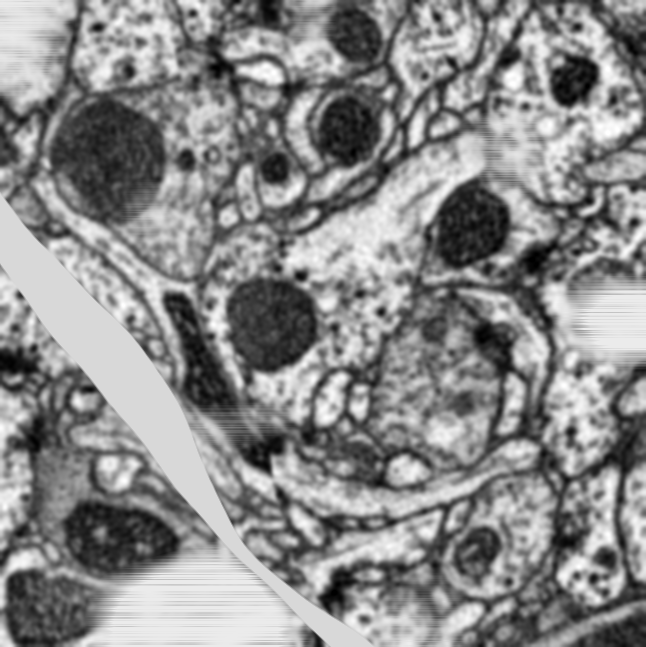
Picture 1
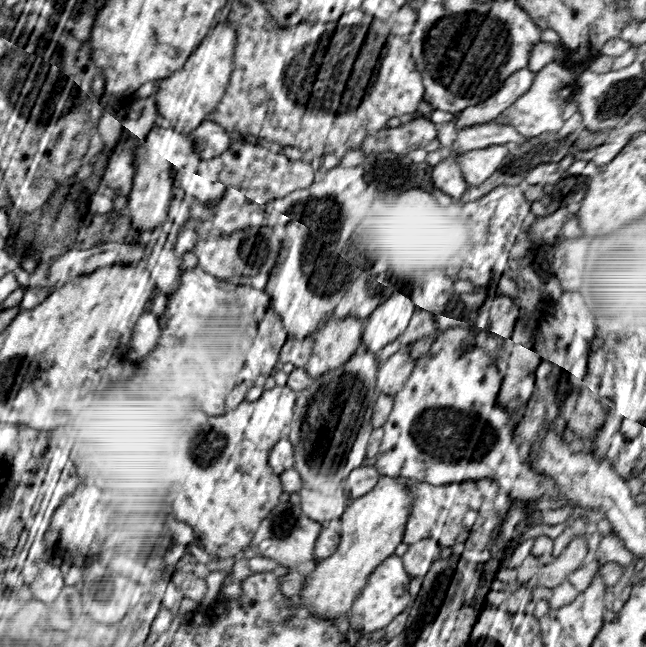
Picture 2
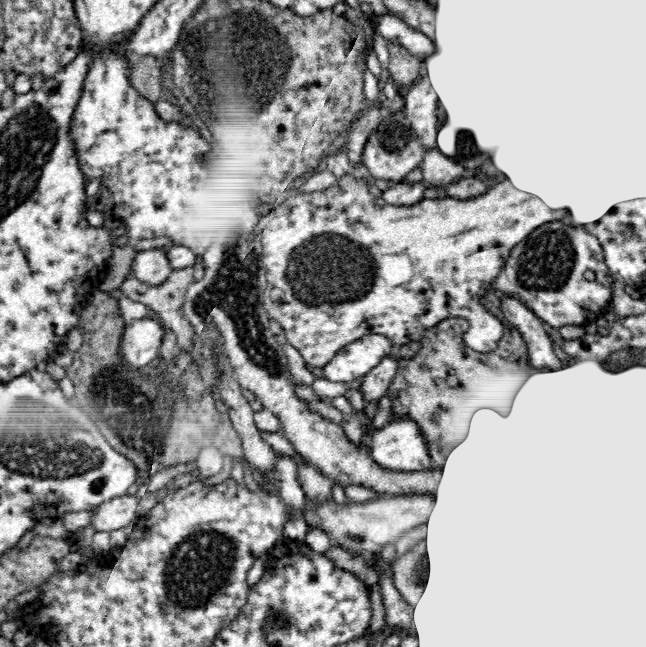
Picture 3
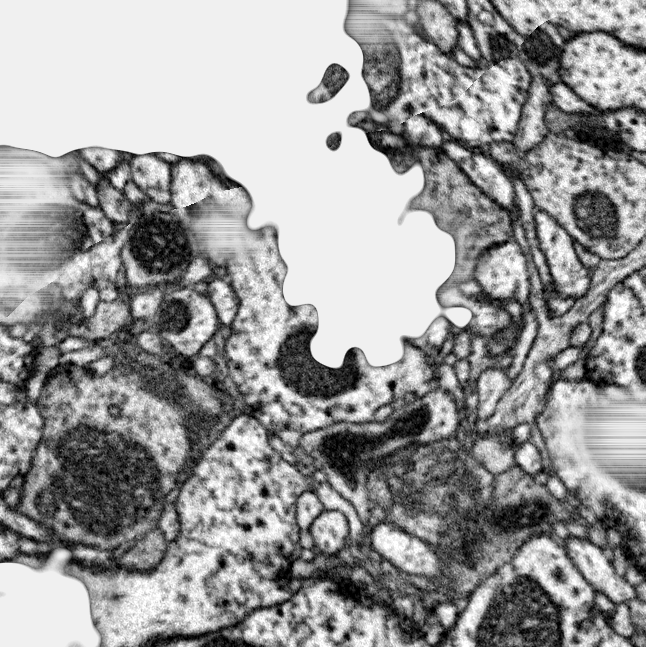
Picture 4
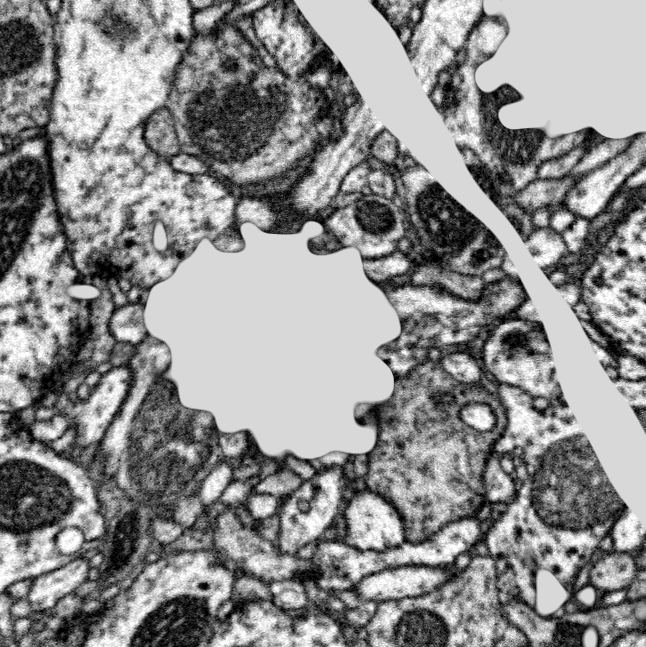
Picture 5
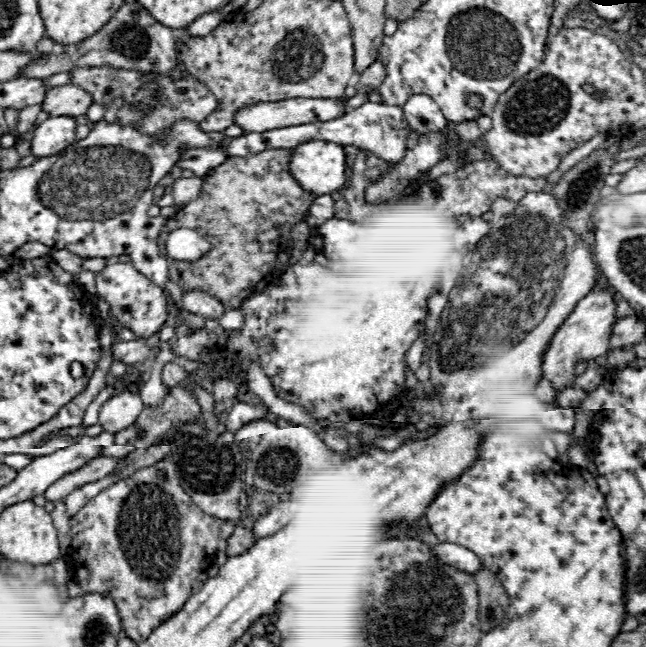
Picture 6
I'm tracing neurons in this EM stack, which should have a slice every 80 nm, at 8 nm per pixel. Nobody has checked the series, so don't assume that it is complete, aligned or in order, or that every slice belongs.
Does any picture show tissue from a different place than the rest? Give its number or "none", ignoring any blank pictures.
2

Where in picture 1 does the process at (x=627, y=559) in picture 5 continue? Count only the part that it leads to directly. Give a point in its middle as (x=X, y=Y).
(x=645, y=392)

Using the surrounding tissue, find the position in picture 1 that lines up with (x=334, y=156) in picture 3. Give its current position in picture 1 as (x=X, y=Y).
(x=226, y=213)

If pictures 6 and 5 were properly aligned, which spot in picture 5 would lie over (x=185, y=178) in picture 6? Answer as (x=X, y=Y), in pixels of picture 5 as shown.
(x=497, y=495)

